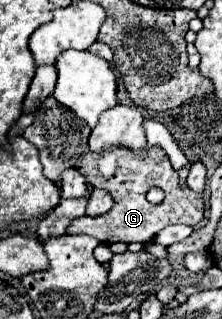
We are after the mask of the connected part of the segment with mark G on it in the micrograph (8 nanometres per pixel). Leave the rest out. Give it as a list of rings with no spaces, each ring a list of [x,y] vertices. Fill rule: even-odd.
[[[115,147],[105,153],[87,153],[87,155],[105,155],[105,157],[85,157],[79,165],[85,179],[97,189],[105,189],[111,193],[115,205],[111,211],[99,217],[82,216],[69,223],[67,233],[77,235],[85,233],[95,237],[101,243],[149,243],[161,229],[167,225],[189,225],[195,227],[203,219],[203,193],[193,193],[187,185],[179,183],[179,173],[169,163],[165,151],[161,147],[147,147],[145,157],[135,157],[131,151]],[[151,187],[159,187],[165,191],[165,199],[161,205],[151,205],[145,199],[145,193]]]

